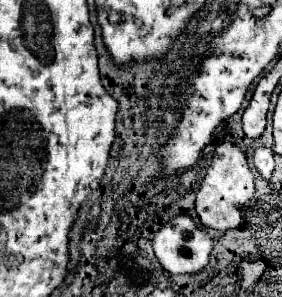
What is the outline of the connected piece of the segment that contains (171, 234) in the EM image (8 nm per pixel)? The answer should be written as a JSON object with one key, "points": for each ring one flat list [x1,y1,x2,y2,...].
{"points":[[180,214,156,232,152,246,154,246,154,254,160,262,160,266,166,272,170,272,170,274,196,274,208,264,208,258,212,252,212,238,204,230,200,230,190,216]]}

